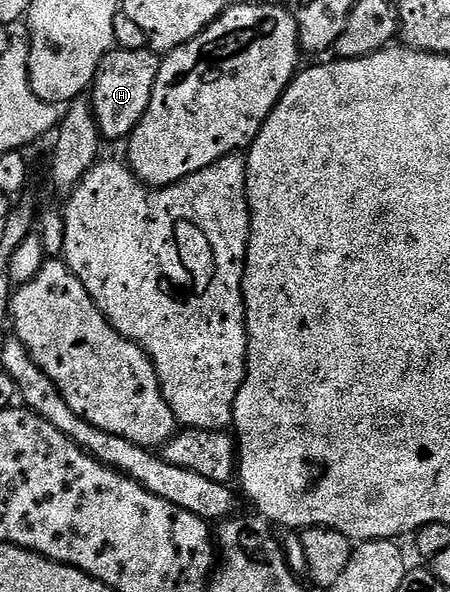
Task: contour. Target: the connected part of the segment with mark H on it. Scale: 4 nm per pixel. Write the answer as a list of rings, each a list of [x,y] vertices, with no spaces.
[[[113,49],[105,55],[96,70],[96,78],[90,88],[90,102],[96,124],[105,140],[120,139],[131,135],[132,130],[142,121],[150,105],[154,81],[158,77],[161,56],[151,49],[122,51]]]

